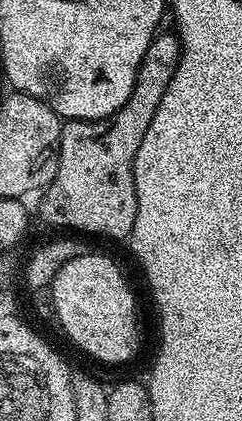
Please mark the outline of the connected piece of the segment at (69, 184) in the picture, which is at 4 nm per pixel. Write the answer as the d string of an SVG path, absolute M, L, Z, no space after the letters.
M158 33L143 56L141 66L137 69L137 83L123 108L99 120L69 120L62 125L61 149L57 151L57 171L40 195L41 214L51 225L66 226L69 229L66 231L69 232L82 230L85 234L102 234L105 238L128 239L137 215L137 193L133 175L135 152L139 152L143 132L147 132L151 116L155 116L155 108L159 108L159 100L163 100L163 92L171 76L175 76L175 68L180 59L181 40L176 33Z

